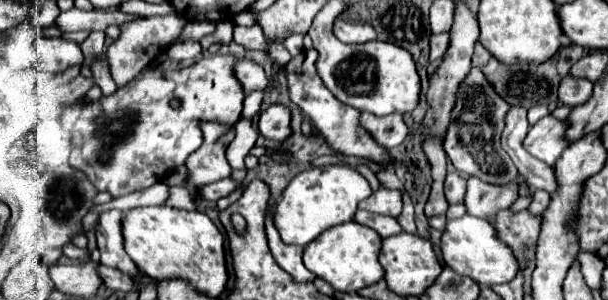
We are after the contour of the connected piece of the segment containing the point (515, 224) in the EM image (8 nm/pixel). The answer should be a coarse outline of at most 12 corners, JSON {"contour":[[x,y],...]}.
{"contour":[[501,211],[493,221],[519,263],[533,259],[541,219]]}

